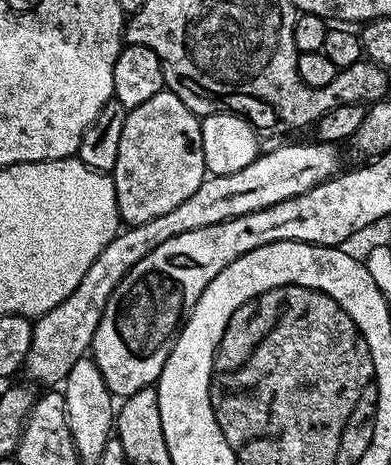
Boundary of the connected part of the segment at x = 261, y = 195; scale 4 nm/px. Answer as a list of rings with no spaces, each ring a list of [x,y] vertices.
[[[312,141],[293,142],[290,146],[277,146],[274,150],[267,151],[266,154],[265,151],[258,153],[257,158],[251,160],[251,164],[247,164],[247,168],[239,168],[239,172],[206,177],[205,182],[199,184],[199,188],[195,188],[195,192],[191,192],[191,196],[187,196],[187,200],[183,200],[183,204],[179,204],[179,208],[171,208],[171,212],[167,212],[163,216],[155,216],[143,224],[129,226],[118,232],[109,241],[107,248],[103,248],[103,252],[99,252],[99,256],[91,264],[91,268],[87,268],[87,276],[83,276],[83,280],[79,280],[79,288],[75,288],[75,292],[71,292],[71,296],[67,296],[67,300],[63,300],[63,304],[51,308],[51,312],[42,314],[33,322],[31,352],[27,352],[27,360],[23,367],[24,373],[29,373],[28,381],[33,384],[42,382],[45,388],[56,387],[53,386],[56,382],[57,385],[64,383],[67,372],[71,372],[71,367],[75,365],[75,360],[86,357],[90,353],[95,328],[99,328],[99,320],[103,320],[107,300],[113,295],[115,288],[123,280],[123,276],[127,276],[127,272],[131,272],[131,268],[135,268],[135,264],[139,264],[139,260],[143,260],[143,256],[147,256],[155,248],[159,248],[159,244],[167,244],[167,240],[171,240],[183,232],[195,232],[195,228],[207,228],[211,224],[247,216],[247,212],[259,212],[263,208],[271,208],[275,204],[279,204],[279,200],[291,200],[291,196],[299,196],[303,192],[315,188],[320,182],[326,182],[328,178],[332,178],[339,168],[339,165],[337,166],[338,147],[331,142]]]

